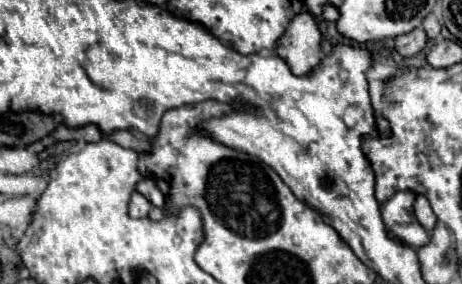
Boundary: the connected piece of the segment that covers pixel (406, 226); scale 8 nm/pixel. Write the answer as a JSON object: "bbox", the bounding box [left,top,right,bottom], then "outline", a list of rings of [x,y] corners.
{"bbox":[381,192,429,250],"outline":[[[397,192],[381,206],[381,216],[389,230],[389,238],[397,238],[397,242],[405,242],[405,246],[413,246],[417,250],[429,242],[429,234],[417,222],[413,202],[415,192]]]}

